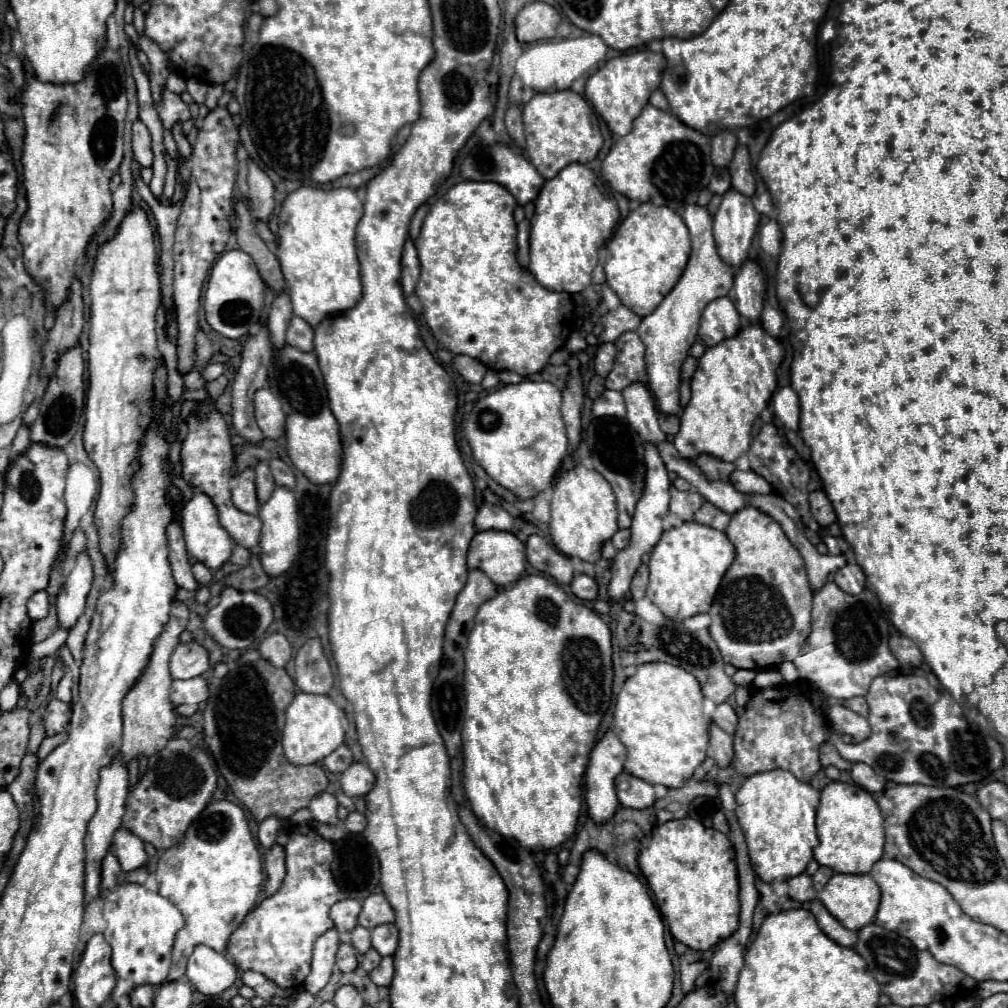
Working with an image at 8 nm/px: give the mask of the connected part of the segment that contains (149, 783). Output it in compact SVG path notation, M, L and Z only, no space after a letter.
M175 735L159 753L147 759L143 777L131 787L123 827L145 843L151 843L157 851L167 851L179 845L187 825L191 825L191 821L205 809L215 789L217 773L211 757L203 749L191 745L189 739Z

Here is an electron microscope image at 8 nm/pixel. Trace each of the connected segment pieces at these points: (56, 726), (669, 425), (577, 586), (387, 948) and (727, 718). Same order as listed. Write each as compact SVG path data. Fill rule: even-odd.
M51 699L51 703L47 705L47 711L43 715L47 735L63 733L67 729L67 725L69 725L69 719L71 719L69 705L63 703L63 701L59 701L59 699Z
M657 411L657 417L659 417L659 425L666 435L674 436L677 434L680 428L680 420L675 415L665 415L661 411Z
M575 575L571 581L571 591L579 599L597 599L597 581L589 575Z
M393 923L387 925L377 925L371 929L371 945L381 953L381 955L393 955L397 949L399 933Z
M729 703L717 705L717 709L715 709L711 721L713 721L715 725L719 725L723 731L727 731L729 735L735 733L735 727L737 727L737 715L735 715L735 711L733 711L733 707L731 707Z

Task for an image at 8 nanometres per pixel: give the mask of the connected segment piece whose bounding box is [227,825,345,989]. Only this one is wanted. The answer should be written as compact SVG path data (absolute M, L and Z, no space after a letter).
M299 827L291 839L285 845L287 851L287 877L283 879L281 889L263 899L245 919L243 923L231 933L227 941L227 957L233 961L233 965L241 971L257 971L265 975L269 981L283 989L299 989L303 987L303 981L309 973L311 967L311 957L313 957L313 943L327 931L333 929L333 921L329 917L329 909L345 899L345 893L337 887L333 873L331 873L331 861L333 861L333 845L323 839L315 829L311 827Z

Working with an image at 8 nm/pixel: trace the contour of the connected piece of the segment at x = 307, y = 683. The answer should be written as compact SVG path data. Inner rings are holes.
M319 639L305 641L295 655L295 683L305 693L329 693L333 685L333 673Z

